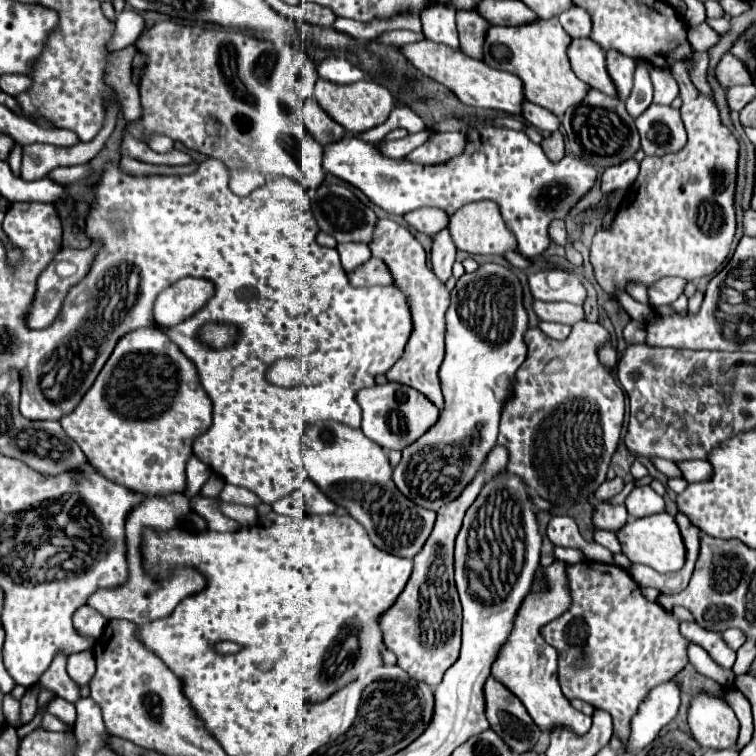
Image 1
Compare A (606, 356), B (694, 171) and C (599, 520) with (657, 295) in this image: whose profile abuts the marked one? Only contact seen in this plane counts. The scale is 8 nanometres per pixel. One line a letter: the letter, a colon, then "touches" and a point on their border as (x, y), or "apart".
A: apart
B: touches (668, 276)
C: apart

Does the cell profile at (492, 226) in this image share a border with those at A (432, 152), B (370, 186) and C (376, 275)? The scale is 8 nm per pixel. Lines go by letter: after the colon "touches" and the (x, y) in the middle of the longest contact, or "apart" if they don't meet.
A: apart
B: touches (500, 213)
C: apart

